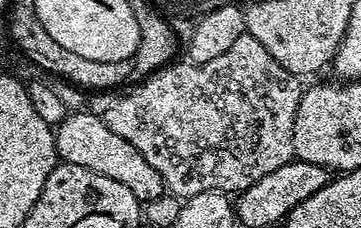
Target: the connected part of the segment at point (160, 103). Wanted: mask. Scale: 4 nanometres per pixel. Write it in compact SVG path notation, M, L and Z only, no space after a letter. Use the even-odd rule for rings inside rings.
M242 33L225 55L209 59L209 63L179 64L165 65L142 78L135 83L139 85L109 102L107 110L101 113L109 131L121 135L125 143L133 143L133 147L145 155L145 163L150 163L157 175L161 175L166 192L180 199L205 191L238 195L269 172L291 162L295 157L293 119L303 98L304 86L299 85L300 78L281 67L253 35Z

